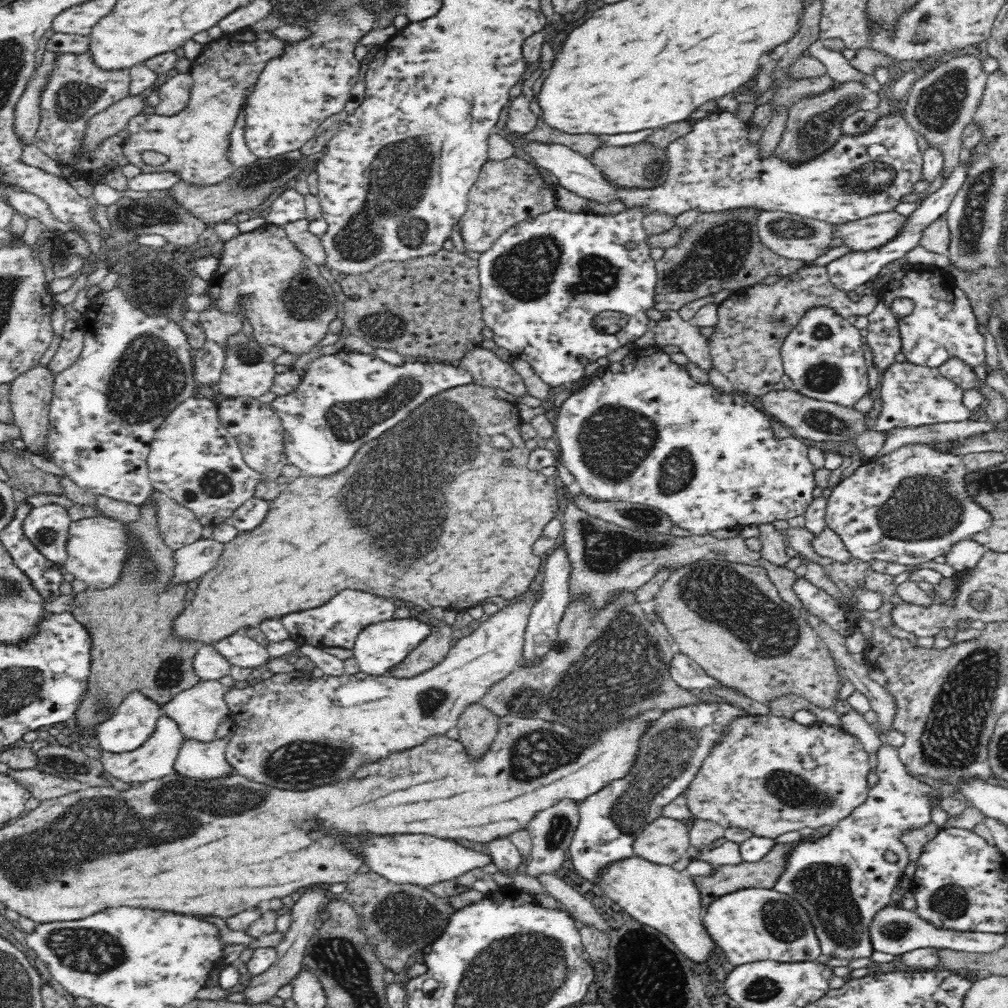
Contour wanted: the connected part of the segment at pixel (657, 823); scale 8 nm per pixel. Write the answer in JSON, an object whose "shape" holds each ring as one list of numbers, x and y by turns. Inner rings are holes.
{"shape":[[662,814,642,830,633,844,636,857,658,865,672,865,682,860,689,847,689,823]]}

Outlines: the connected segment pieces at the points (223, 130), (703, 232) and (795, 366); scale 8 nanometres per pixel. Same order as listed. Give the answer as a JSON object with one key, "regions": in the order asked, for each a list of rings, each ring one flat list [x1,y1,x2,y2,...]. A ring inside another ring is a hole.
{"regions":[[[250,27,240,29,236,33,225,33,211,43,198,58,193,59,190,74,193,78,191,98,188,106,176,116,160,116,156,114,138,114,128,124,129,136,125,139,124,153,131,164,139,167,142,172,180,171,182,179,200,185,216,184,230,176,235,168,225,157,230,143,230,134,239,120,240,112,252,94,260,74,263,73,268,62,280,58,286,50,292,47,292,42,282,40,274,34,274,30,256,30],[146,150,158,151,168,156,167,162,160,166,150,166,142,160,142,152]],[[740,207,721,211,701,212,698,220,691,224,678,244,666,248,664,256,656,262,658,280,656,284,656,306,659,311,678,311,684,304,712,295,722,289,732,292,758,284,767,276,786,277,796,272,805,263,776,254,760,239,756,222,762,210,756,207]],[[815,308,808,310,788,334,781,349,781,356,785,374,794,382,793,390,815,400,853,407,870,390,869,367,866,366,864,352,864,339,860,330,852,326,848,319,836,314,832,309]]]}

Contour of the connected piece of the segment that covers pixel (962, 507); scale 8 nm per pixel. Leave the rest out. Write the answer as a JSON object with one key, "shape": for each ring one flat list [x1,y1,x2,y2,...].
{"shape":[[926,444,904,445,890,454,861,464,844,478,828,496,825,525,841,538,857,561,885,560,917,566,946,555,960,540,974,538,992,526,994,515,976,501,968,490,968,467,962,455,945,452]]}

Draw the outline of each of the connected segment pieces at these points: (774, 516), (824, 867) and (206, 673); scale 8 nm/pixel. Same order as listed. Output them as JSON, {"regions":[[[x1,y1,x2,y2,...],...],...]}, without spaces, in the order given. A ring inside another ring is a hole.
{"regions":[[[658,346,638,348,634,354,628,354,622,361,612,362,610,366,601,368,591,379,588,386,571,394,564,401,559,416,553,418,556,421,555,440,562,454,560,460,574,476,575,487,590,501,629,502,656,507,664,511,676,526,698,536,710,535,710,532,720,528,736,530,748,524,763,525,774,520,787,521,789,518,802,515,812,502,814,496,812,491,817,487,814,479,816,470,808,459,806,444,791,436,778,438,774,431,775,425,770,422,769,415,764,411,754,408,737,391,720,392,710,382,696,382,686,370,678,366,678,362,674,362]],[[880,735,882,744,877,752,877,772,879,781,869,790,867,799,857,806,847,818,837,823,823,838,816,842,805,841,792,853,789,866,782,874,779,884,772,890,788,894,800,902,810,915,816,935,818,935,822,953,836,959,856,960,868,958,874,950,872,948,868,927,874,913,883,906,892,904,892,892,904,876,904,870,910,863,907,847,901,837,911,831,924,829,932,823,932,810,941,806,942,799,947,795,941,787,929,779,912,777,900,760,898,747,884,740],[886,852,893,852,898,856,894,863,884,858]],[[200,645,193,660,193,669,202,681,217,681,228,676,230,666,212,645]]]}

